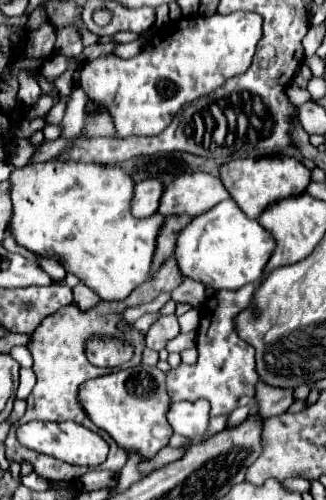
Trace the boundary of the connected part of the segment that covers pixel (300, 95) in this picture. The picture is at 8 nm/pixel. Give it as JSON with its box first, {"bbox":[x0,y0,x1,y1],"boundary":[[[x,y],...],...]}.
{"bbox":[288,83,310,107],"boundary":[[[292,83],[292,85],[288,87],[288,97],[290,97],[290,101],[298,107],[300,103],[306,103],[306,101],[310,99],[310,93],[308,93],[306,89],[300,89],[296,83]]]}

